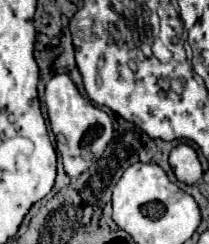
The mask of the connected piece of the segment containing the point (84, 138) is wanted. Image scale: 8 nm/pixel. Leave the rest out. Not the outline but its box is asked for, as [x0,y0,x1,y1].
[44,73,114,179]

